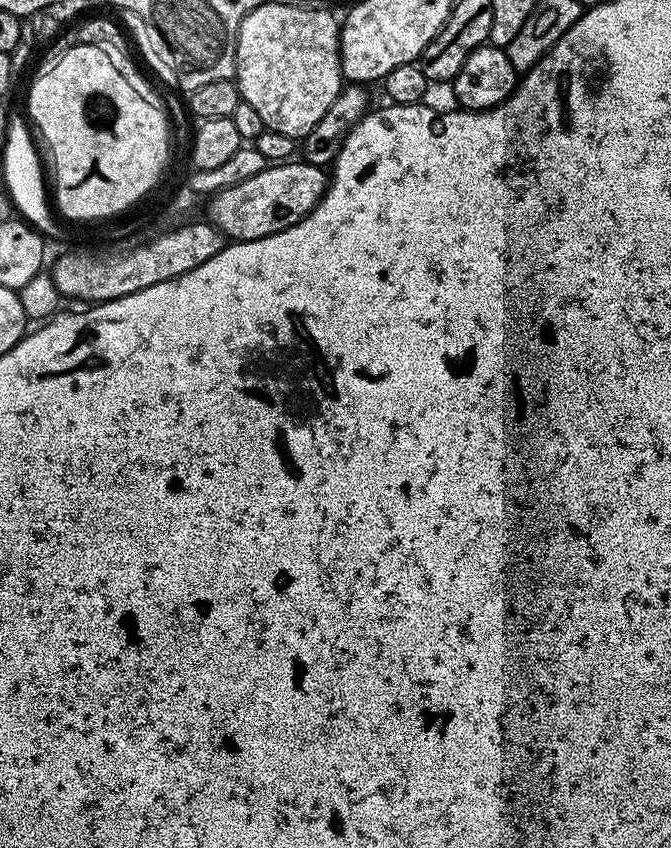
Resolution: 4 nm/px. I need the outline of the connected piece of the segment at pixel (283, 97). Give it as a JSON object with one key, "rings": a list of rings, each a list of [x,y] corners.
{"rings":[[[257,3],[256,7],[250,9],[242,26],[238,30],[236,39],[236,75],[234,77],[237,86],[240,88],[241,101],[250,106],[262,117],[262,122],[267,130],[284,134],[295,138],[302,138],[330,110],[334,98],[338,98],[342,87],[342,73],[340,70],[340,25],[339,19],[335,20],[324,8],[299,8],[296,4],[264,4]]]}

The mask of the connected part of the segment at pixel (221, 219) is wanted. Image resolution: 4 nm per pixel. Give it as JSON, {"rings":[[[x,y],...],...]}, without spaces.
{"rings":[[[300,158],[291,162],[276,162],[264,168],[262,174],[254,174],[254,178],[249,178],[247,182],[238,182],[238,186],[230,186],[215,193],[207,201],[206,216],[229,241],[266,238],[309,216],[328,189],[329,179],[329,173],[325,169],[306,164]]]}

